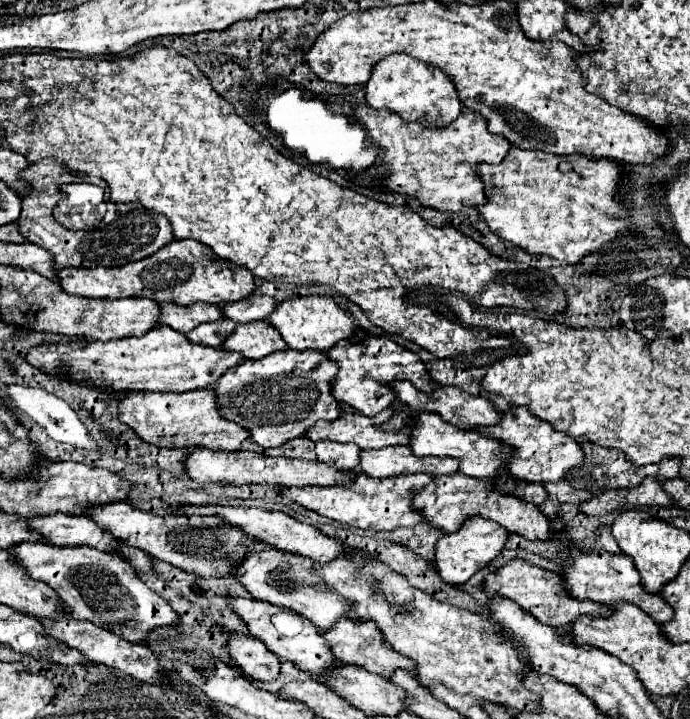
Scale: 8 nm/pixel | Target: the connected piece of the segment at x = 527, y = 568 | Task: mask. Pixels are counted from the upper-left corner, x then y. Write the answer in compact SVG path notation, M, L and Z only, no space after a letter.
M510 560L496 572L488 574L484 580L484 590L488 596L506 596L520 604L526 612L530 612L538 622L554 628L566 628L574 624L580 616L592 616L592 618L608 618L612 614L612 608L606 604L596 604L588 600L578 600L570 594L566 594L564 576L560 572L538 568L526 560Z

